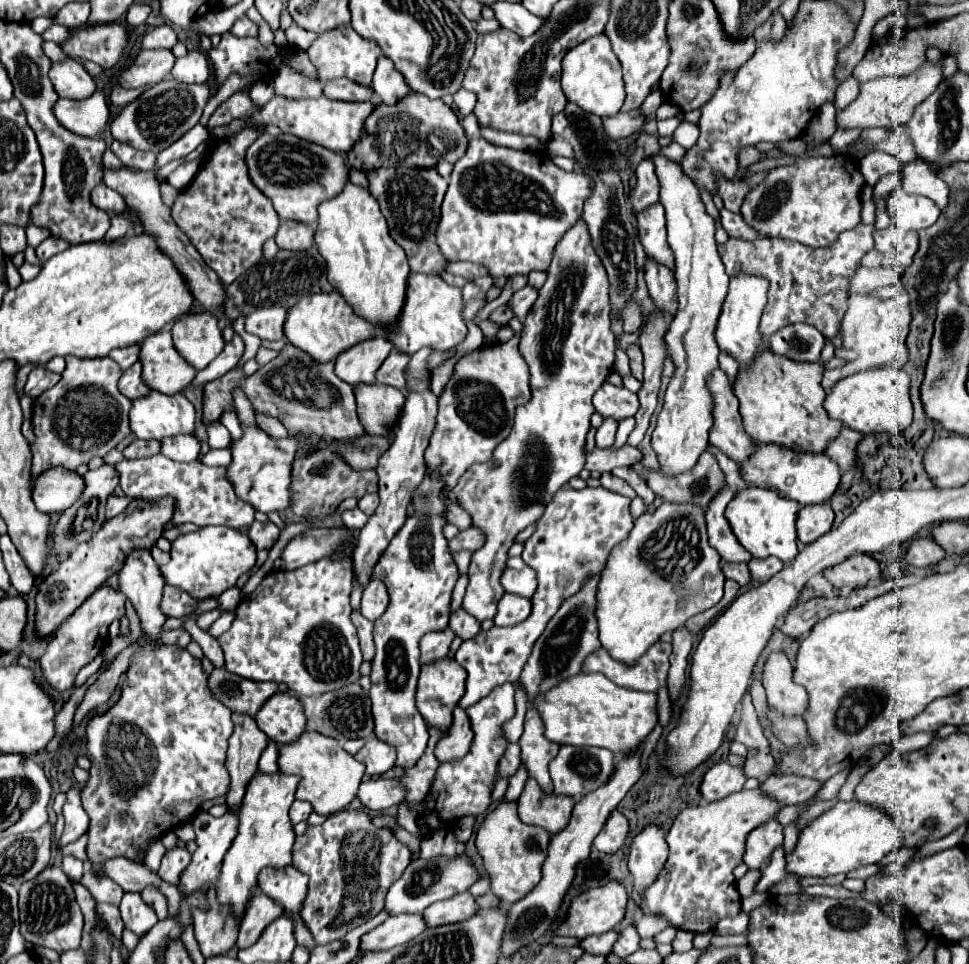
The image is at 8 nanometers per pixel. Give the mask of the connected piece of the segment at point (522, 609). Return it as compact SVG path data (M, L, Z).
M504 593L504 597L498 601L498 613L494 617L496 625L516 625L524 621L530 615L530 599L514 595L514 593Z

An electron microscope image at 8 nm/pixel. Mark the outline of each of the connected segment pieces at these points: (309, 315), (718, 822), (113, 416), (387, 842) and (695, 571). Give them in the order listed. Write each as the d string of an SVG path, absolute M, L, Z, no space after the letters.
M338 291L332 293L318 293L318 295L308 295L300 299L288 313L284 333L292 345L298 349L304 349L308 355L312 355L320 363L334 361L344 349L350 349L352 345L358 345L362 341L368 341L376 337L376 331L364 317L356 317L354 309L340 297Z
M752 789L680 811L666 835L670 847L668 861L660 877L644 891L640 911L654 913L666 919L670 927L690 933L708 933L720 919L736 917L742 911L742 903L740 893L730 893L736 881L732 871L742 863L746 835L754 827L774 819L780 809L780 803L766 797L760 789Z
M66 357L66 369L62 373L62 379L34 401L34 411L32 411L32 427L36 435L36 441L32 443L32 475L34 477L40 477L40 473L52 467L66 467L74 471L76 467L88 463L92 457L104 457L124 437L130 435L128 411L132 401L118 391L120 377L122 377L122 369L110 357L102 357L102 359Z
M344 809L340 813L330 815L322 825L308 827L306 833L296 839L292 865L310 877L308 893L300 909L300 915L304 917L306 927L312 931L316 945L326 945L334 939L342 939L348 931L378 915L384 907L384 897L390 885L396 879L400 879L408 863L410 863L408 847L400 843L396 835L392 835L390 831L374 827L370 815L362 809Z
M664 501L660 507L654 509L654 513L642 513L634 521L628 539L620 541L620 545L612 549L598 585L596 617L600 643L604 645L604 649L608 649L616 661L634 665L648 651L648 645L656 643L662 633L674 631L692 615L714 607L724 593L724 573L720 569L720 559L720 553L708 543L704 509L700 509L698 505Z

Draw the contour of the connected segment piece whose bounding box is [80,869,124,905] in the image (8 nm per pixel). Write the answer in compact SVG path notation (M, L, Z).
M90 869L84 871L80 883L92 893L92 897L96 901L106 901L106 903L116 903L118 905L120 897L124 895L124 891L122 891L122 887L118 883L114 883L108 877L98 877Z

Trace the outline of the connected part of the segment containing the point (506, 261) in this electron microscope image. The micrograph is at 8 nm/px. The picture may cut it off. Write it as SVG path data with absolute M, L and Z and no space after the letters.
M472 139L466 155L454 165L452 177L450 177L450 185L442 203L442 215L440 215L440 223L436 229L436 245L440 247L440 251L444 253L444 257L448 261L472 261L478 265L484 265L490 273L490 277L514 277L514 275L528 275L530 271L546 271L550 261L552 261L552 253L556 243L560 241L560 237L578 221L578 217L582 215L582 203L586 201L586 197L590 195L590 187L592 187L592 179L588 175L584 175L580 169L568 173L562 171L560 167L556 167L550 157L546 153L536 153L536 151L516 151L516 149L508 149L508 153L504 153L504 147L492 145L486 139Z

